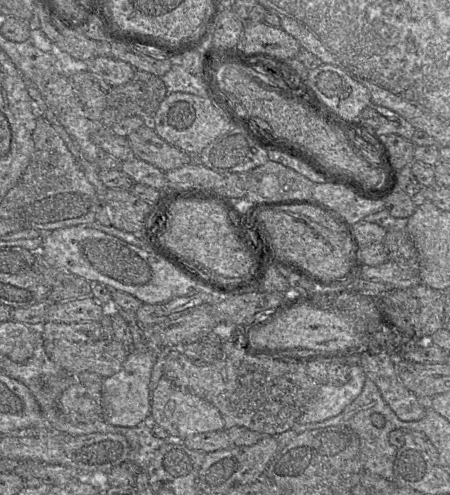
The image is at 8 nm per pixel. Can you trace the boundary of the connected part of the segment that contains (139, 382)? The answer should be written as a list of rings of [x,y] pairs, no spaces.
[[[132,349],[121,370],[103,378],[101,387],[102,418],[113,426],[135,427],[150,416],[149,383],[152,368],[161,350]]]

